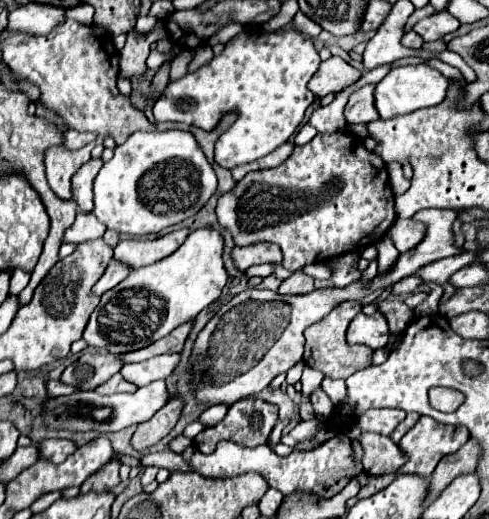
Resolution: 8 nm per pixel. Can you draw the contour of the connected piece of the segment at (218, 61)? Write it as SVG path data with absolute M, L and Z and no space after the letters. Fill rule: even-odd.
M299 31L263 33L259 37L239 33L235 39L231 39L225 45L223 53L213 57L207 65L177 81L171 81L161 93L161 97L155 101L153 115L155 115L155 121L181 121L181 123L211 131L217 125L221 113L237 111L239 113L237 121L215 143L215 161L225 169L233 169L237 165L251 163L259 157L269 155L295 133L295 129L305 117L307 107L315 101L315 95L309 91L307 83L317 71L319 63L321 59L313 47L313 41Z

